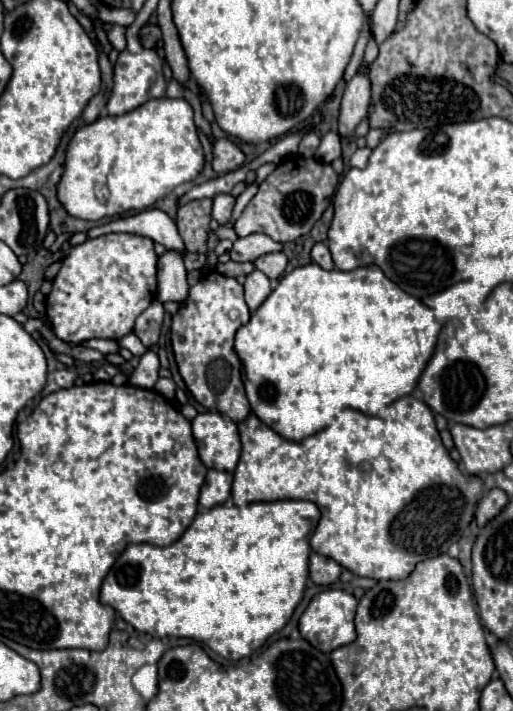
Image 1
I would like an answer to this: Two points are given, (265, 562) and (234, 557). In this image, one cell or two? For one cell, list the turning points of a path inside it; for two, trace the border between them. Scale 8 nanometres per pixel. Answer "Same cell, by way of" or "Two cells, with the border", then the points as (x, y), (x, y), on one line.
Same cell, by way of (250, 560)

